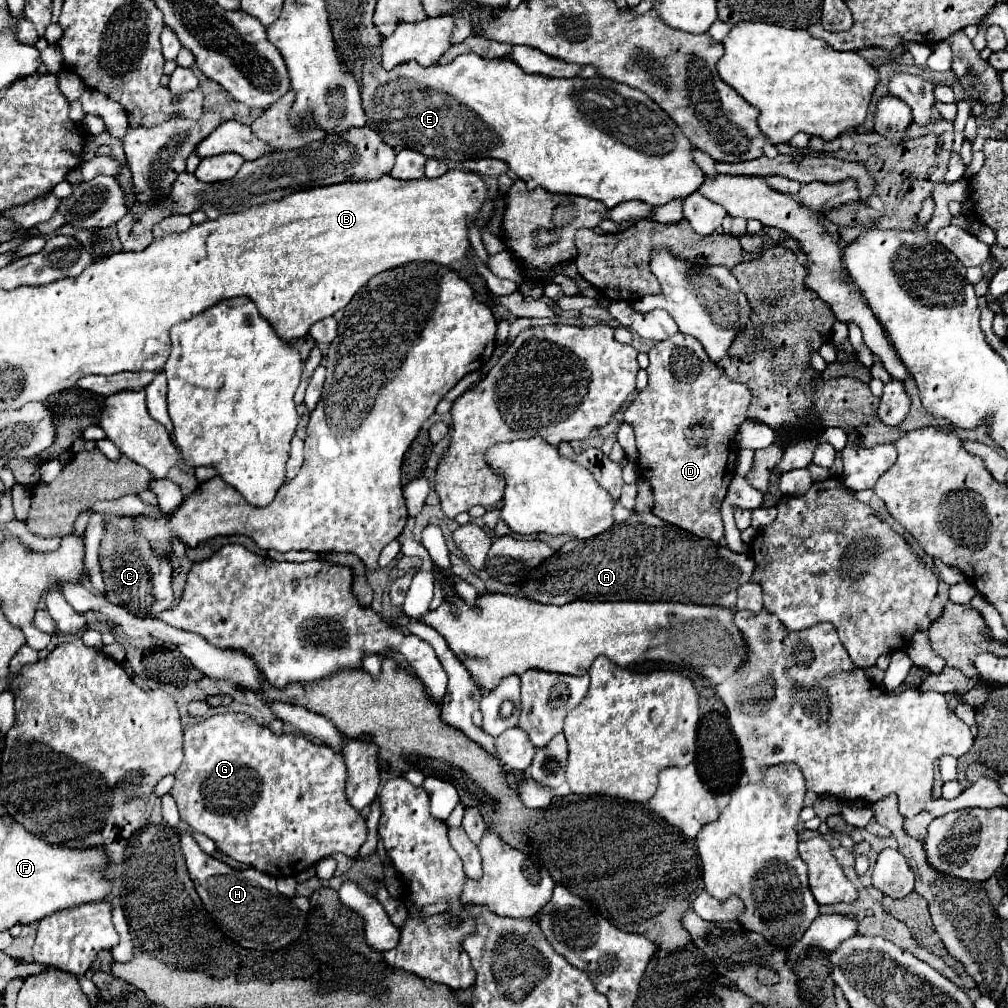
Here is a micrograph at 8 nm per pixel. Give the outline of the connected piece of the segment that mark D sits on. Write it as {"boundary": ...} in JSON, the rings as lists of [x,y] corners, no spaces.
{"boundary":[[[676,333],[670,339],[656,343],[650,349],[648,357],[648,385],[630,401],[624,411],[624,421],[634,425],[636,445],[640,453],[638,469],[642,477],[650,481],[656,497],[654,515],[680,529],[690,531],[692,535],[718,541],[724,535],[720,505],[726,497],[736,465],[734,435],[740,423],[748,419],[750,389],[722,375],[718,365],[706,355],[700,341],[684,333]]]}

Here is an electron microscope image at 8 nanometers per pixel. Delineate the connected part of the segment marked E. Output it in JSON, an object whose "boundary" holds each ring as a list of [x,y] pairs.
{"boundary":[[[370,53],[370,57],[364,57],[360,85],[362,85],[360,87],[362,107],[366,111],[366,127],[372,129],[372,131],[378,131],[378,137],[384,139],[384,143],[390,145],[392,149],[414,149],[414,151],[426,155],[428,159],[454,161],[454,163],[462,163],[466,159],[482,159],[482,157],[502,159],[528,185],[528,189],[544,187],[544,189],[548,189],[552,193],[584,195],[584,197],[602,201],[610,209],[616,207],[622,201],[632,201],[632,199],[638,199],[638,201],[644,201],[644,203],[648,203],[652,207],[658,207],[658,205],[664,205],[664,203],[668,203],[668,201],[672,201],[676,197],[680,197],[680,199],[688,197],[704,181],[702,169],[692,161],[690,141],[678,129],[678,125],[674,121],[670,121],[670,117],[650,97],[646,97],[642,91],[638,91],[634,87],[628,87],[628,85],[622,85],[622,83],[614,83],[614,81],[606,79],[604,75],[596,75],[592,79],[582,79],[582,77],[550,79],[550,77],[544,77],[544,75],[530,75],[530,73],[522,71],[522,67],[518,67],[516,63],[510,63],[510,59],[506,59],[506,57],[482,59],[476,53],[460,55],[452,63],[446,63],[446,65],[434,63],[430,67],[422,67],[418,63],[400,63],[392,71],[386,71],[380,65],[380,57],[376,53]]]}

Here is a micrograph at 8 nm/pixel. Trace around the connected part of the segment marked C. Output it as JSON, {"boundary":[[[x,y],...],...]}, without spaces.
{"boundary":[[[106,515],[108,531],[100,545],[100,563],[102,575],[106,585],[106,597],[124,607],[126,611],[144,617],[144,615],[158,615],[174,605],[174,591],[172,591],[172,563],[170,559],[158,557],[146,539],[138,537],[132,529],[132,521],[128,515]]]}

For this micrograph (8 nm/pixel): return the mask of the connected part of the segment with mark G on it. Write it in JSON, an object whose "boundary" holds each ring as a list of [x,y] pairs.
{"boundary":[[[242,713],[212,715],[186,725],[184,761],[174,777],[176,781],[170,795],[176,801],[180,819],[186,821],[192,831],[210,837],[222,853],[274,877],[296,875],[332,853],[356,857],[368,837],[366,819],[360,811],[354,811],[346,799],[348,771],[342,753],[328,745],[310,743],[298,735],[274,735],[268,727],[246,719]]]}

